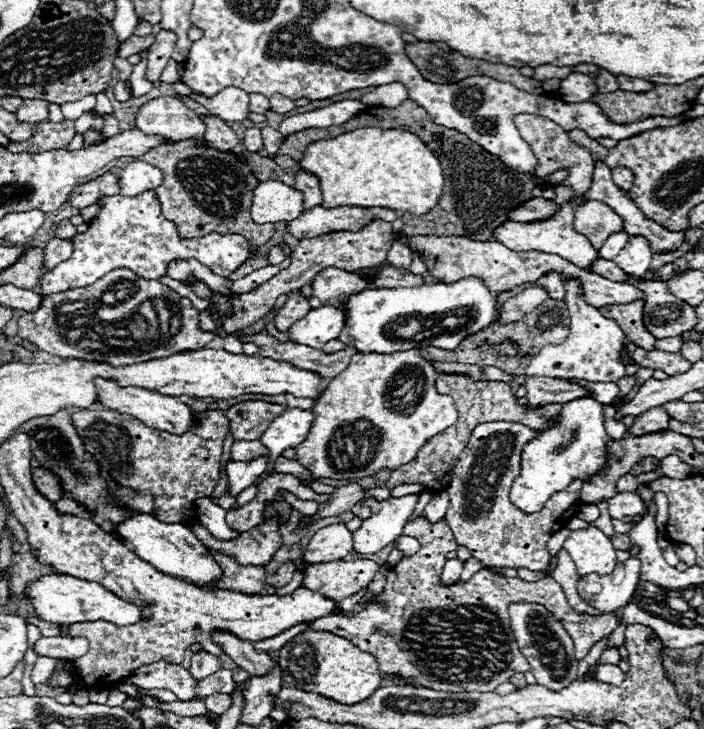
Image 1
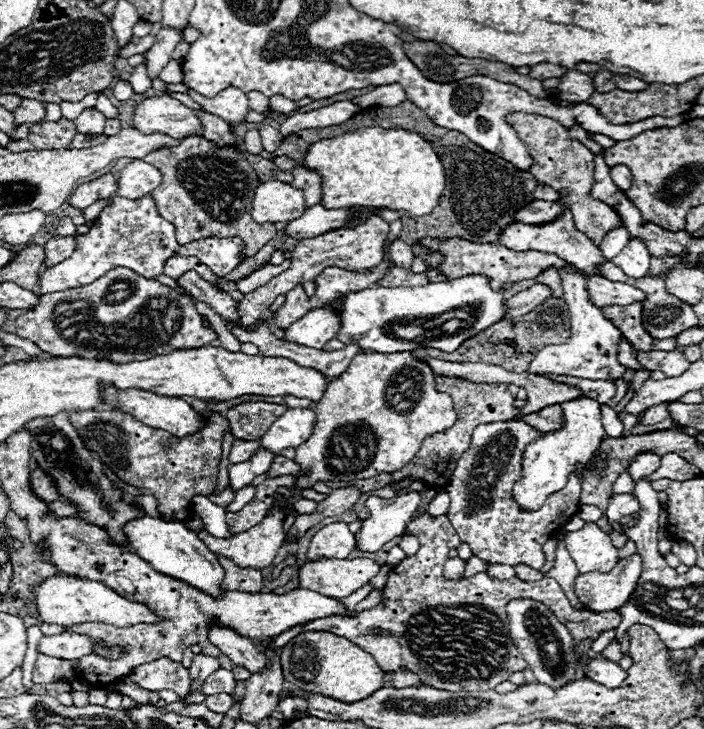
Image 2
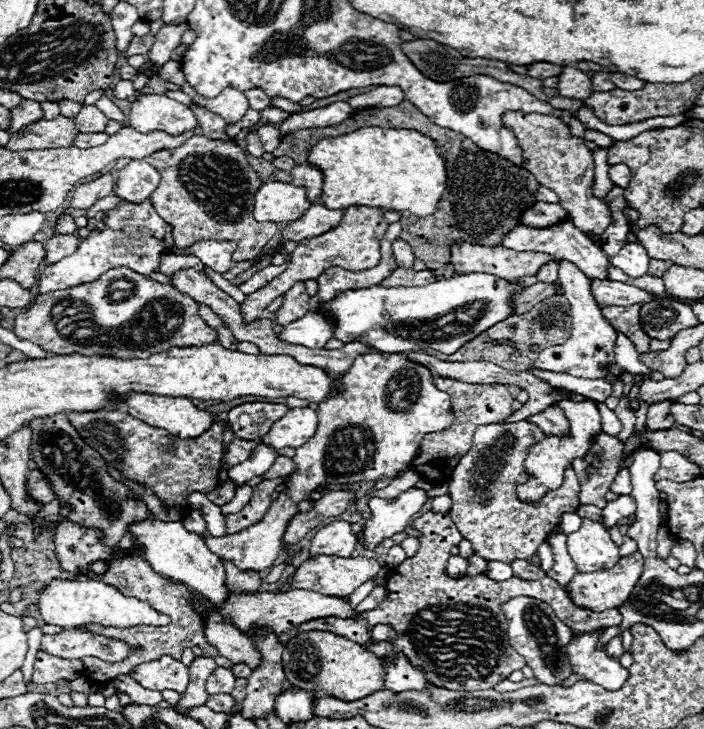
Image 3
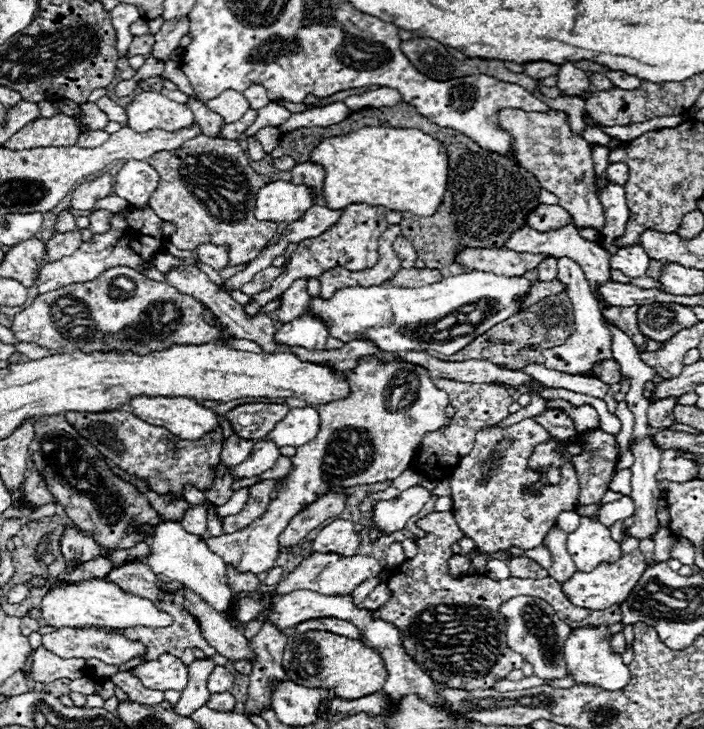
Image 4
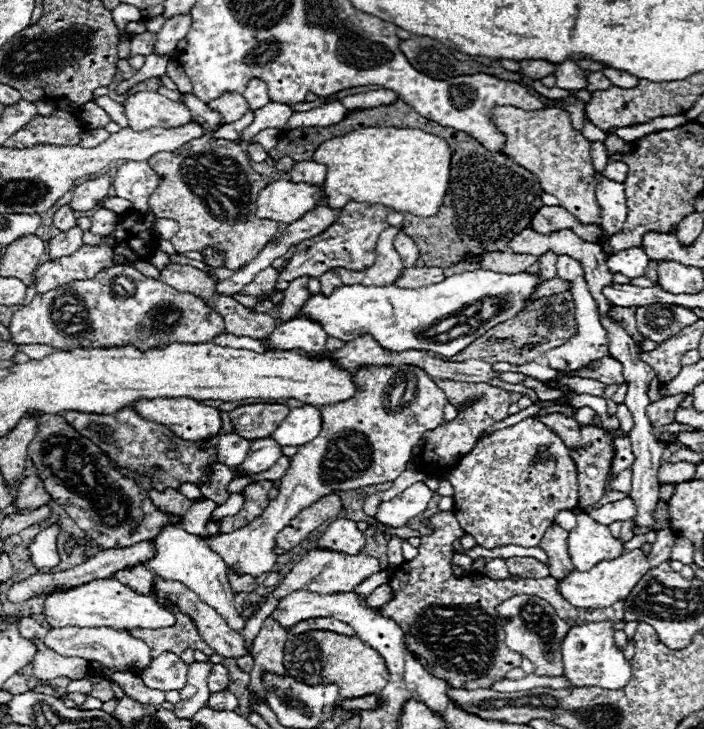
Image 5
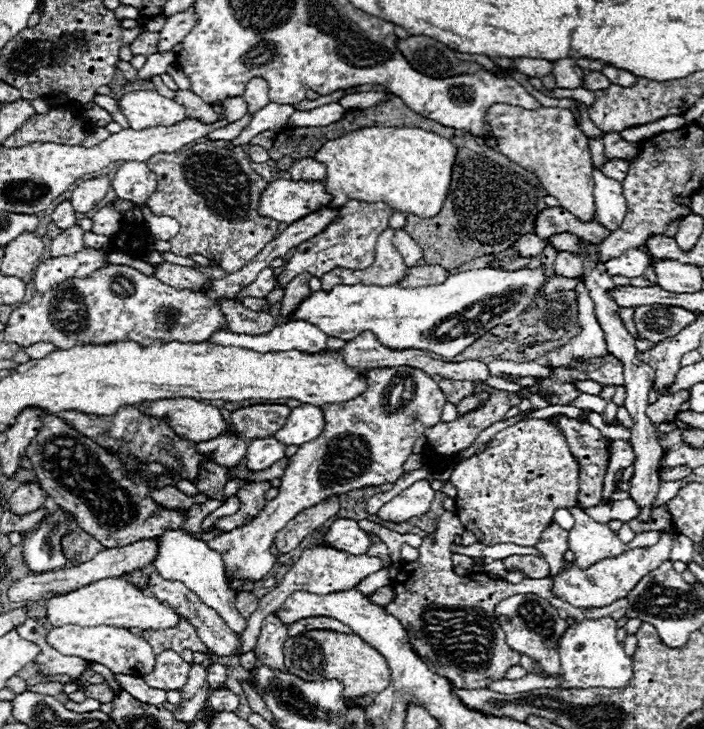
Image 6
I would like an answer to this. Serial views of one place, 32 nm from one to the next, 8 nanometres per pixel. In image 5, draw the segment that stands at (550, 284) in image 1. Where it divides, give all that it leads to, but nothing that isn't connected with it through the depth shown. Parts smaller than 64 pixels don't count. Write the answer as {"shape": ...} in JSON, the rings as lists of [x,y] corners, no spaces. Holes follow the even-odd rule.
{"shape":[[[546,252],[540,256],[540,276],[542,280],[550,280],[550,278],[556,278],[556,262],[557,256],[552,252]]]}

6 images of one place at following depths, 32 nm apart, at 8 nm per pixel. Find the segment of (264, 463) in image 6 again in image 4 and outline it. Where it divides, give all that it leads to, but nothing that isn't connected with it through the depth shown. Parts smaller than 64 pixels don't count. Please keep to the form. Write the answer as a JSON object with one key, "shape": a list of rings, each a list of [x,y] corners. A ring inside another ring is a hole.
{"shape":[[[258,440],[252,448],[252,456],[248,456],[248,460],[244,460],[244,464],[238,464],[236,468],[230,468],[230,474],[232,474],[234,480],[260,476],[262,472],[266,472],[274,466],[278,456],[280,456],[280,450],[272,442]]]}

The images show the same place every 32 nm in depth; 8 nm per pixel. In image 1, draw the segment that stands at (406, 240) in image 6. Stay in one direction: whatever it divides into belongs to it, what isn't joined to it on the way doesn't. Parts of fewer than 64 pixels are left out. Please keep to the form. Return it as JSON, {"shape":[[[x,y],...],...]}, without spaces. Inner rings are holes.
{"shape":[[[396,242],[396,244],[390,248],[386,262],[388,262],[388,264],[392,264],[394,268],[410,268],[412,258],[414,258],[414,254],[410,252],[410,248],[408,248],[406,244]]]}

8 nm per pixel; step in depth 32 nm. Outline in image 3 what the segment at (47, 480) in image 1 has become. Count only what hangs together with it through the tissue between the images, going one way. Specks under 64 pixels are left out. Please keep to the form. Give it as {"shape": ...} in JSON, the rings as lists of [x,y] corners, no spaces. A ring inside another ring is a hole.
{"shape":[[[32,470],[30,476],[28,476],[28,492],[34,500],[46,504],[46,502],[52,502],[56,500],[56,494],[52,492],[46,476],[40,472],[40,470]]]}

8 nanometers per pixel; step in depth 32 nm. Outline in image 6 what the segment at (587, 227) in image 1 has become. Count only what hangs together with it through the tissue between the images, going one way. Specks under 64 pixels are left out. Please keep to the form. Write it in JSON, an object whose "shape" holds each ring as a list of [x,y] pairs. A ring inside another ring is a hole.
{"shape":[[[494,104],[488,110],[486,120],[494,134],[500,138],[498,152],[534,172],[544,190],[558,198],[560,206],[574,214],[582,222],[594,222],[594,180],[592,180],[592,158],[588,150],[588,138],[576,128],[574,116],[566,108],[536,108],[524,110],[510,104]]]}

